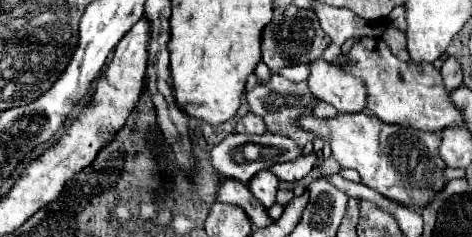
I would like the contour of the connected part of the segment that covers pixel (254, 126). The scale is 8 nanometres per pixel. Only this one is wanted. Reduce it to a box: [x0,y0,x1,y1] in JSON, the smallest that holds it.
[235,113,265,135]

